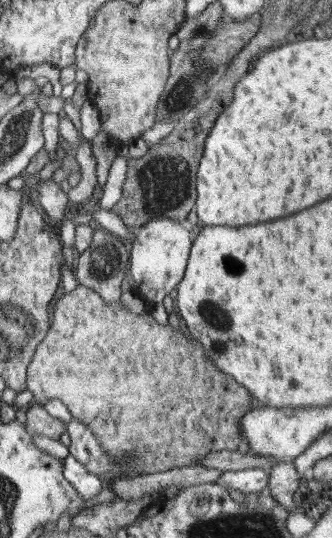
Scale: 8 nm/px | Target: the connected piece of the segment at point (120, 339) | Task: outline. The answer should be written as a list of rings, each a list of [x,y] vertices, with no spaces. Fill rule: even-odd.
[[[77,286],[73,292],[69,292],[68,294],[63,293],[61,298],[56,299],[53,303],[55,304],[55,306],[53,306],[53,324],[50,324],[50,328],[47,331],[47,334],[45,337],[43,337],[42,342],[37,346],[35,355],[32,358],[31,363],[28,364],[26,388],[33,393],[33,396],[38,403],[46,404],[52,399],[61,399],[68,406],[72,417],[77,419],[78,422],[84,423],[91,431],[93,431],[95,438],[97,438],[97,440],[99,440],[99,444],[103,446],[103,450],[107,450],[107,454],[115,455],[115,458],[117,458],[117,460],[119,460],[119,464],[121,464],[121,470],[129,470],[130,473],[134,474],[153,474],[157,472],[165,472],[165,470],[171,470],[171,468],[175,467],[195,465],[197,460],[205,458],[205,456],[207,456],[207,454],[210,452],[237,450],[239,442],[243,440],[243,435],[241,435],[242,430],[240,430],[240,420],[243,419],[243,416],[250,411],[251,400],[253,400],[253,396],[251,396],[249,390],[245,389],[243,385],[240,385],[235,379],[231,378],[231,375],[220,372],[219,368],[216,368],[216,366],[208,359],[208,356],[204,353],[204,349],[200,343],[197,342],[197,340],[195,340],[193,337],[189,338],[189,336],[185,336],[183,332],[175,331],[170,325],[161,326],[161,324],[158,324],[155,321],[155,318],[153,318],[153,316],[149,315],[148,313],[133,314],[133,312],[127,310],[127,308],[125,308],[125,306],[120,301],[113,304],[107,303],[98,293],[95,293],[89,287],[83,288],[82,286]],[[128,452],[135,452],[135,454],[139,456],[139,461],[121,463],[121,456]]]

